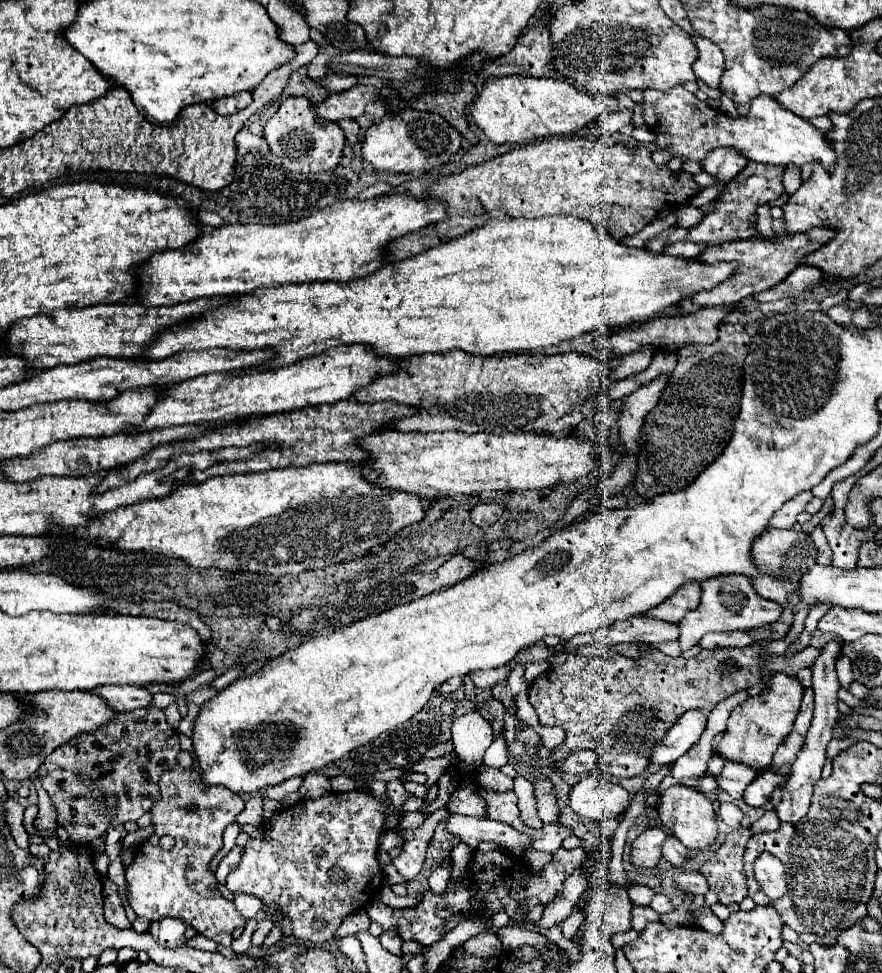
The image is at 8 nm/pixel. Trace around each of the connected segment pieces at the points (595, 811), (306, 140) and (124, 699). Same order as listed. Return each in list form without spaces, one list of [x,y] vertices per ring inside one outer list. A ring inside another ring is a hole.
[[[587,777],[569,791],[569,807],[591,821],[611,821],[627,813],[631,803],[629,791],[619,783],[599,781],[599,777]]]
[[[303,97],[285,99],[279,111],[265,125],[265,139],[269,141],[271,151],[281,157],[283,167],[299,173],[321,173],[333,171],[345,147],[345,133],[337,123],[315,123],[315,109]]]
[[[97,687],[91,691],[93,695],[99,695],[107,707],[113,711],[133,711],[139,707],[151,707],[153,695],[149,695],[143,687]]]

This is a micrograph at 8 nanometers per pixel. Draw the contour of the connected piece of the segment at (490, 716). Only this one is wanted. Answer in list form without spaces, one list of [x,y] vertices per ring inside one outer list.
[[[489,697],[483,703],[477,703],[477,711],[481,713],[481,717],[487,723],[491,723],[495,737],[505,731],[505,723],[503,723],[503,703],[501,701]]]

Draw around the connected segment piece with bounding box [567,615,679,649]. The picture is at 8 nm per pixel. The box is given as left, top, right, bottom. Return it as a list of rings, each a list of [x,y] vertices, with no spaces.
[[[635,615],[631,619],[613,623],[609,627],[575,635],[567,641],[567,649],[585,645],[585,643],[601,643],[601,645],[617,645],[617,643],[665,643],[677,641],[679,629],[675,623],[651,619],[645,615]]]

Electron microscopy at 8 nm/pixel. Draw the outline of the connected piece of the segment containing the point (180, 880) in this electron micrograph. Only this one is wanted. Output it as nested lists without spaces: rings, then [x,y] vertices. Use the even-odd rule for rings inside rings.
[[[179,765],[165,771],[159,779],[159,799],[151,807],[153,835],[141,843],[131,867],[127,869],[129,905],[139,917],[159,921],[163,917],[175,917],[197,929],[199,935],[229,947],[233,929],[245,925],[239,917],[233,901],[223,899],[217,891],[215,873],[209,871],[209,861],[223,847],[223,831],[243,811],[245,801],[227,793],[225,787],[207,787],[199,781],[199,775]],[[195,807],[195,811],[191,811]],[[171,835],[177,843],[171,851],[163,851],[159,839]]]

